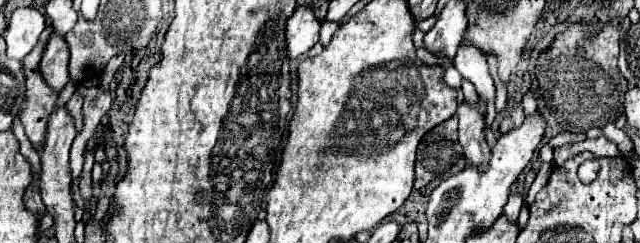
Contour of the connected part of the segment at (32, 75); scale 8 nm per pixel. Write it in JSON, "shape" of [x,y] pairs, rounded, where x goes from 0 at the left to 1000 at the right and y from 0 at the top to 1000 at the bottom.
{"shape":[[[83,107],[67,123],[58,189],[45,214],[45,230],[36,247],[39,280],[39,346],[42,346],[42,403],[39,436],[33,453],[33,510],[39,527],[42,568],[55,609],[64,609],[70,551],[73,551],[73,486],[86,453],[89,379],[83,362],[73,362],[70,321],[61,296],[61,255],[70,214],[70,181],[77,148],[83,140]]]}

